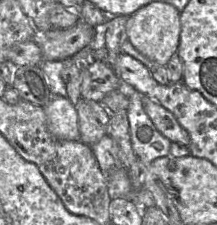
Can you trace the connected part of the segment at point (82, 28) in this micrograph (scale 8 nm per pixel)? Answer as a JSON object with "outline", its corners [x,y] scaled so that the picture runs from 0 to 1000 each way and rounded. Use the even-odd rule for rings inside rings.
{"outline":[[[387,93],[304,129],[171,138],[157,182],[189,213],[198,271],[327,258],[406,204],[438,151],[438,124]]]}

